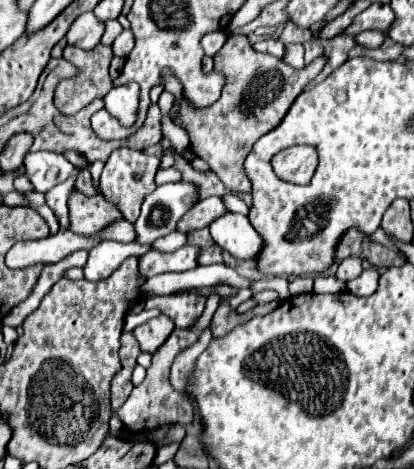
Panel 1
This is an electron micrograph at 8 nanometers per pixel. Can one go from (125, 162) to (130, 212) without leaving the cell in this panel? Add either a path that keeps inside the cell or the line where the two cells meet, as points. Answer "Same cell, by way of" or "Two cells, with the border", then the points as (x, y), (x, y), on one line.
Same cell, by way of (124, 188)

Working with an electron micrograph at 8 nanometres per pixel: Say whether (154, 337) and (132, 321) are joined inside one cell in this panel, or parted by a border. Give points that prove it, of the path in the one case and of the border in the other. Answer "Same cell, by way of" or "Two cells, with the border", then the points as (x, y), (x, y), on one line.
Two cells, with the border (132, 332), (133, 330), (135, 330), (135, 328), (137, 328), (137, 326), (145, 324), (146, 321), (149, 321), (151, 318), (157, 317), (160, 313)

